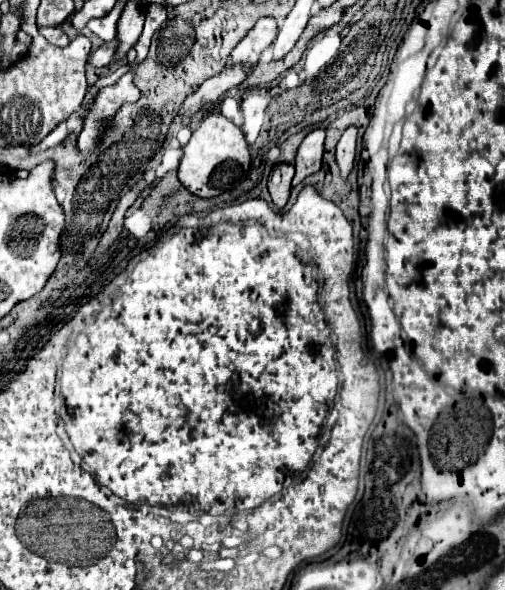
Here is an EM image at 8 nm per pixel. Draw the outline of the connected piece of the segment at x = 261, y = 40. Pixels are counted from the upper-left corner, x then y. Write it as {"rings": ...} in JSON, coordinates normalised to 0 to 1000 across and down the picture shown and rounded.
{"rings":[[[519,29],[499,53],[467,76],[467,83],[455,93],[451,110],[483,107],[491,117],[499,117],[511,107],[511,97],[523,83],[535,80],[535,73],[550,59],[550,39],[543,29]]]}

